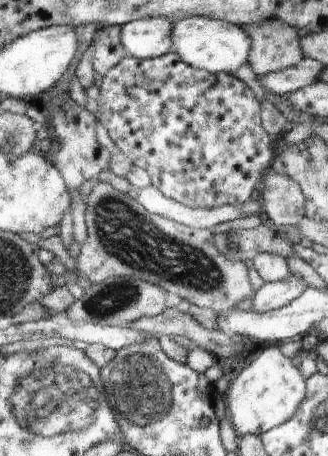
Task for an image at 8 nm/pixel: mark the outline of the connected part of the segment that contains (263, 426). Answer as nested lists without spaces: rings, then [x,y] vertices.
[[[277,345],[263,346],[254,353],[247,364],[237,370],[234,381],[226,391],[224,402],[225,407],[228,408],[227,418],[239,438],[246,434],[261,436],[271,428],[280,426],[286,420],[290,420],[296,414],[307,394],[306,378],[302,375],[299,366],[296,366],[292,359],[285,357]]]

